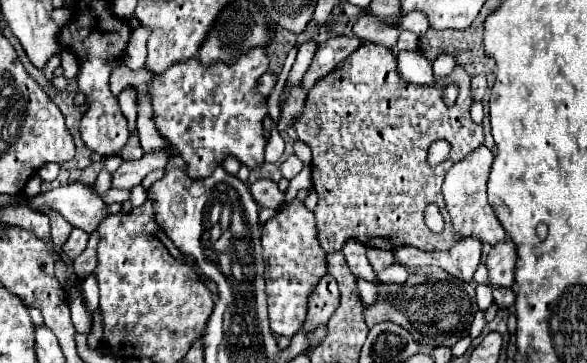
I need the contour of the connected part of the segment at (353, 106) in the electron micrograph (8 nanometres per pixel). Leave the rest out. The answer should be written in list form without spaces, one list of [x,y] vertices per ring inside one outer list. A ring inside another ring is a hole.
[[[363,43],[357,51],[353,51],[341,65],[337,65],[329,75],[325,75],[323,79],[319,79],[315,83],[315,87],[309,91],[307,99],[305,99],[305,105],[303,105],[303,113],[301,117],[297,117],[297,121],[293,121],[293,127],[299,135],[301,141],[305,141],[311,151],[313,151],[313,161],[311,161],[311,169],[313,169],[313,187],[319,195],[319,203],[315,207],[315,221],[317,221],[317,241],[321,245],[321,249],[325,249],[325,253],[333,253],[333,251],[341,251],[343,243],[347,239],[355,239],[367,247],[377,247],[377,249],[393,249],[393,247],[401,247],[401,245],[413,245],[413,247],[421,247],[421,249],[429,249],[429,251],[445,251],[445,249],[451,249],[453,243],[455,243],[455,237],[453,237],[453,227],[451,227],[451,219],[449,219],[449,213],[445,209],[445,203],[443,203],[443,193],[441,193],[441,185],[443,185],[443,177],[445,173],[459,161],[463,159],[465,155],[469,155],[471,151],[475,151],[477,147],[483,145],[483,127],[481,125],[475,125],[469,117],[469,107],[473,103],[471,99],[471,93],[469,93],[469,81],[471,77],[463,71],[461,65],[455,67],[455,71],[447,77],[447,79],[441,79],[437,81],[435,87],[431,85],[415,85],[415,83],[407,83],[403,81],[399,75],[397,75],[397,67],[395,67],[395,55],[391,49],[385,49],[381,45],[369,45],[369,43]],[[449,83],[455,83],[459,87],[459,95],[457,95],[457,101],[453,107],[447,107],[445,101],[443,101],[443,95],[439,93],[439,87],[443,85],[449,85]],[[437,139],[445,139],[451,143],[451,155],[445,163],[437,165],[437,167],[429,167],[427,165],[427,149],[433,141]],[[435,203],[445,219],[445,227],[441,233],[433,233],[427,225],[425,225],[425,209],[427,205]]]

